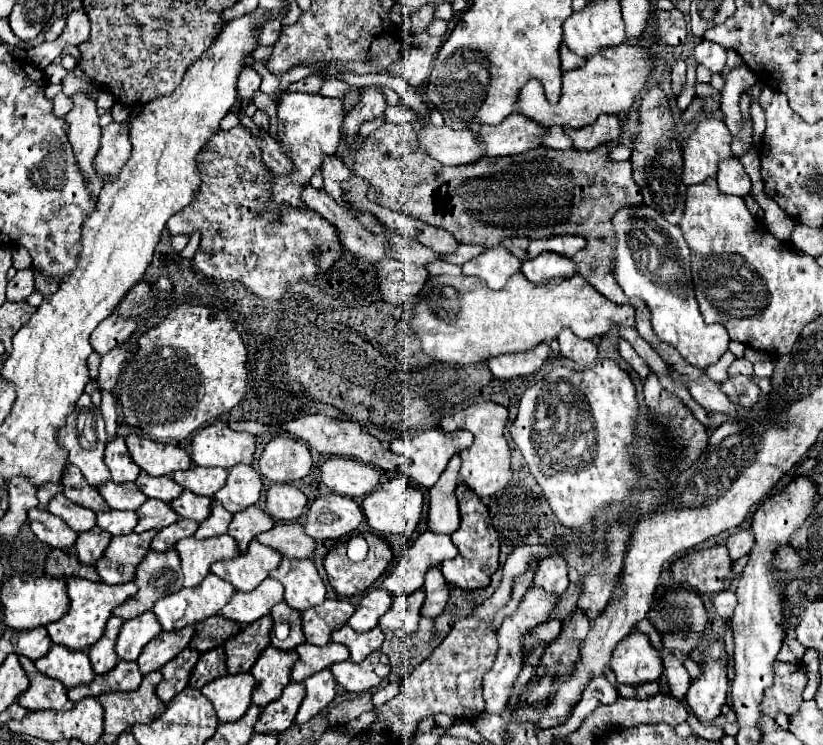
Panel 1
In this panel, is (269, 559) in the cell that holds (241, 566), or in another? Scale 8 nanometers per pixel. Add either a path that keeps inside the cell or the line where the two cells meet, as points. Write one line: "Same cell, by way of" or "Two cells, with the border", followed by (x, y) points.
Same cell, by way of (253, 560)

